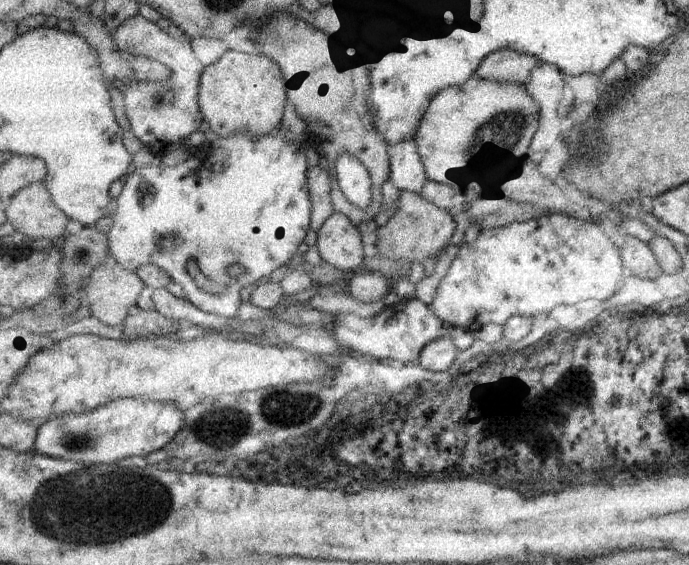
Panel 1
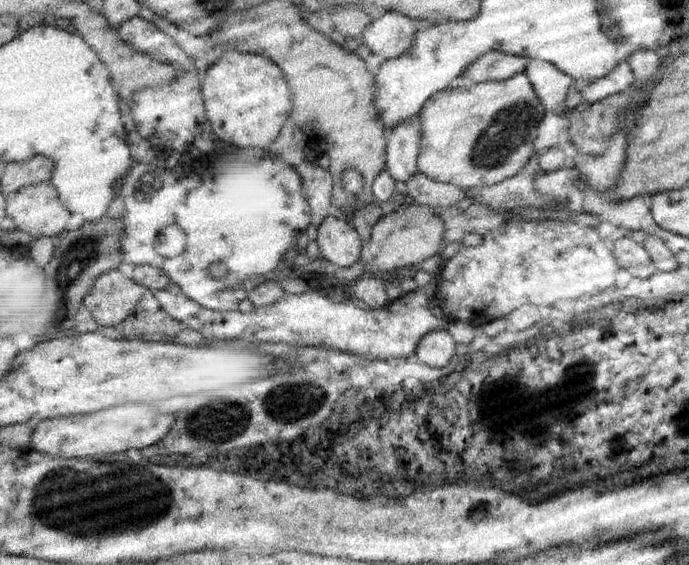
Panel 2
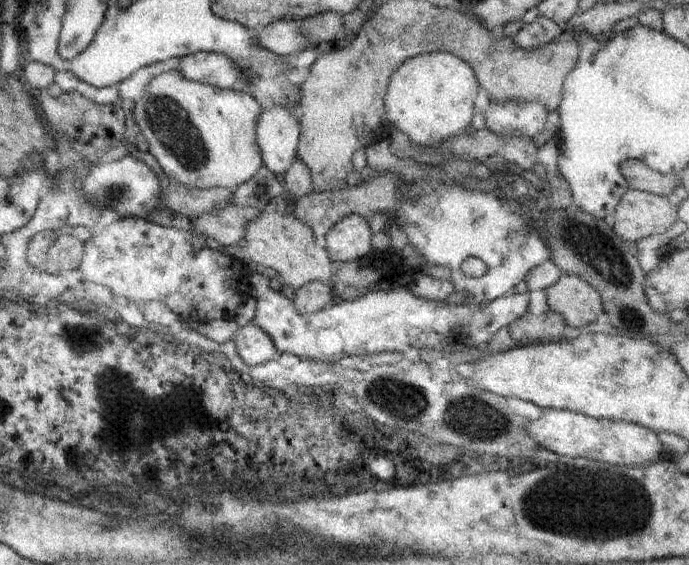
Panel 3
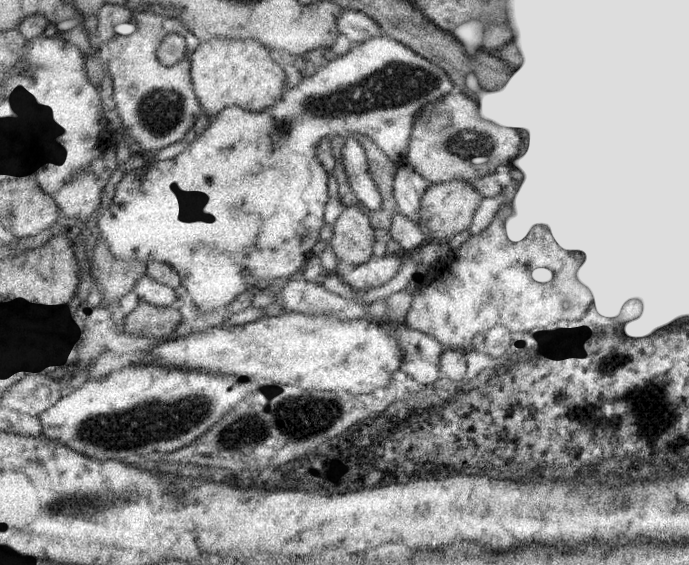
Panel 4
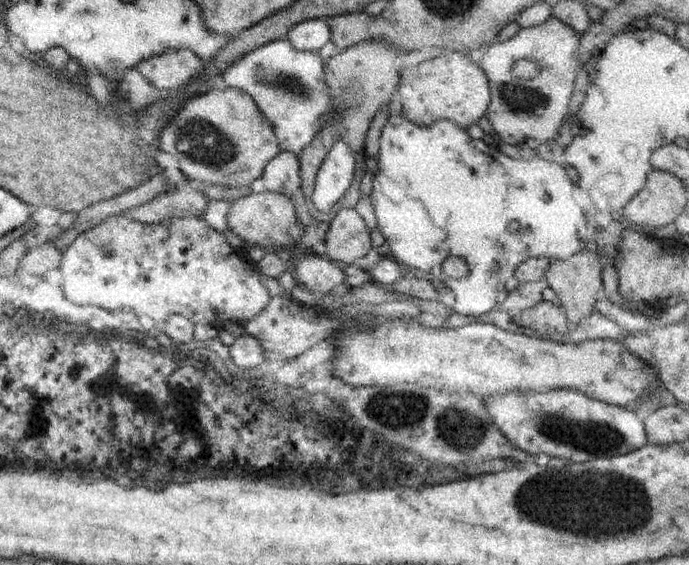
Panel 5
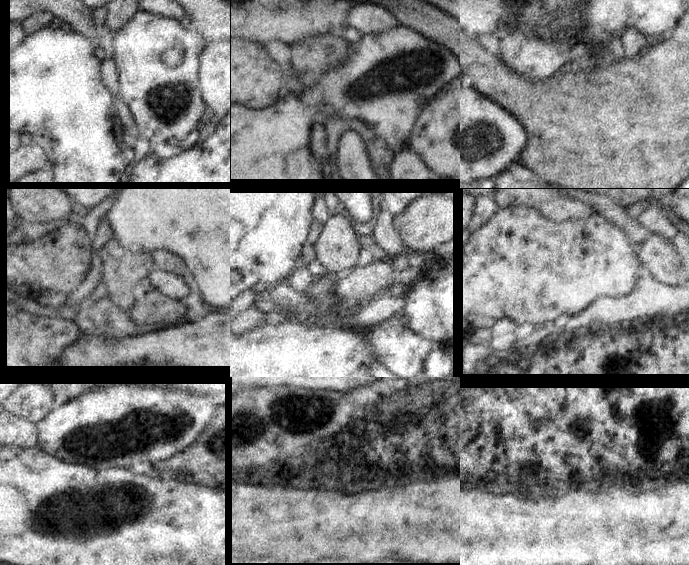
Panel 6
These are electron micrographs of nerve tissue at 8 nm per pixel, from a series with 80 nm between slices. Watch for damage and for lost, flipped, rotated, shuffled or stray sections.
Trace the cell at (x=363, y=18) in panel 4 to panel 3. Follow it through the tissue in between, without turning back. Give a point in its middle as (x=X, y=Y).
(x=282, y=38)

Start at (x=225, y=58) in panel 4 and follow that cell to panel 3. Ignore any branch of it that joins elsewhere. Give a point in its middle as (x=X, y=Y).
(x=429, y=98)

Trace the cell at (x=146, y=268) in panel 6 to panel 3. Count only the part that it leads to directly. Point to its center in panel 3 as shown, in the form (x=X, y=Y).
(x=578, y=304)

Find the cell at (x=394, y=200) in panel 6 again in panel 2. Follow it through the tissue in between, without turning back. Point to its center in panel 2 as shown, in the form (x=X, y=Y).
(x=404, y=140)

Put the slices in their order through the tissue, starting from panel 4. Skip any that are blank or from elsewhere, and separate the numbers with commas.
4, 6, 5, 1, 2, 3

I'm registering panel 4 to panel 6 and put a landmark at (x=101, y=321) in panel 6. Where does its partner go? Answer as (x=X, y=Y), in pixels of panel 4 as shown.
(x=91, y=333)

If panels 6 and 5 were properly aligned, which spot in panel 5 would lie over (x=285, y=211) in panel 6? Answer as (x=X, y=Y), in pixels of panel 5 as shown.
(x=396, y=204)

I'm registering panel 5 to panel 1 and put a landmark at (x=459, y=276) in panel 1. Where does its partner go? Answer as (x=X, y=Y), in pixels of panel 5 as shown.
(x=229, y=272)

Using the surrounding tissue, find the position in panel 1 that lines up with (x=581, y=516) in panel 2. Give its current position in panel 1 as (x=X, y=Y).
(x=580, y=520)

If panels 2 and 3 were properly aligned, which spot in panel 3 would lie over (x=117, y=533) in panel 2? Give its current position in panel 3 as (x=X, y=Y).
(x=571, y=539)

